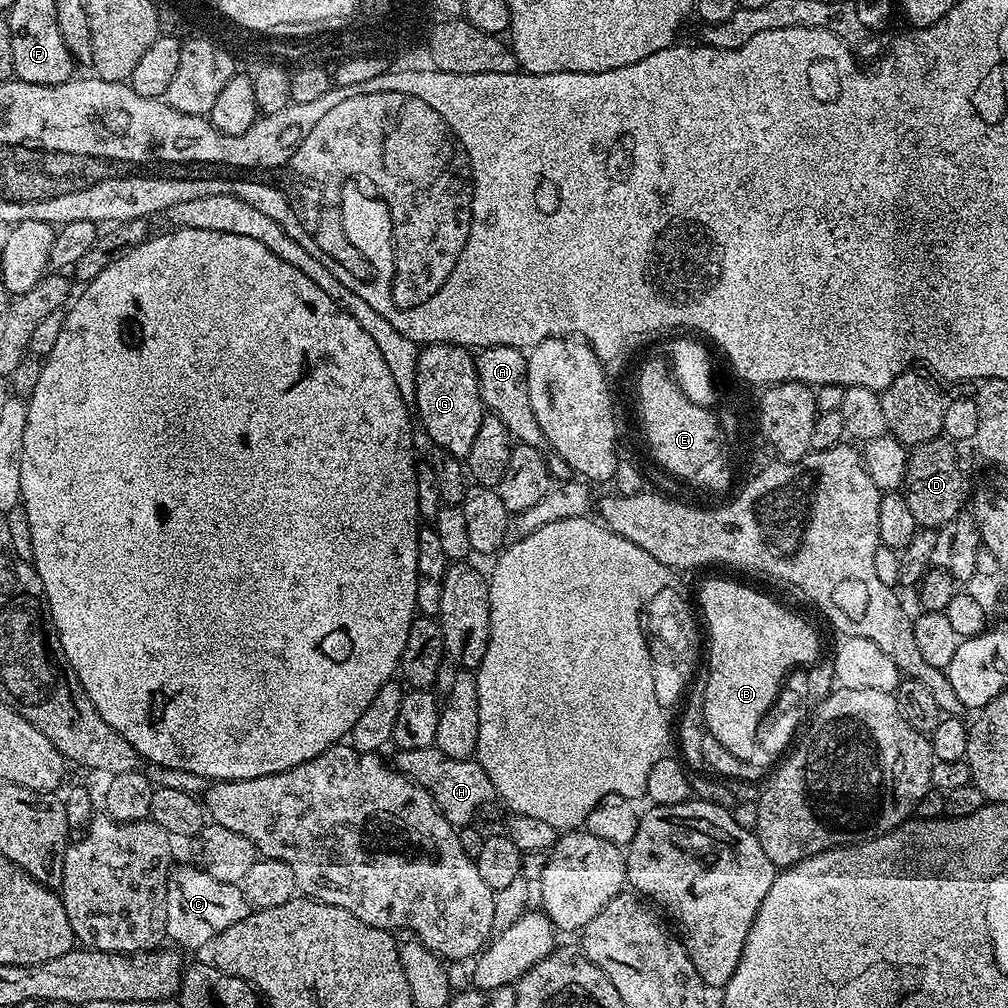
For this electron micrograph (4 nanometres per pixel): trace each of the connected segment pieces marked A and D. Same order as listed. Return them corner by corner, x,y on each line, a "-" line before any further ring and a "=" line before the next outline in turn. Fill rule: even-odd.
490,346
479,349
476,356
476,373
480,397
485,409
497,416
506,426
516,444
525,444
543,449
546,441
542,434
542,426
538,418
534,418
534,406
530,406
530,390
528,389
528,358
519,348
510,346
=
937,438
917,444
908,452
908,468
905,470
902,494
921,529
940,530
943,524
951,525
961,515
960,507
963,504
965,507
964,472
952,448
955,448
953,441

